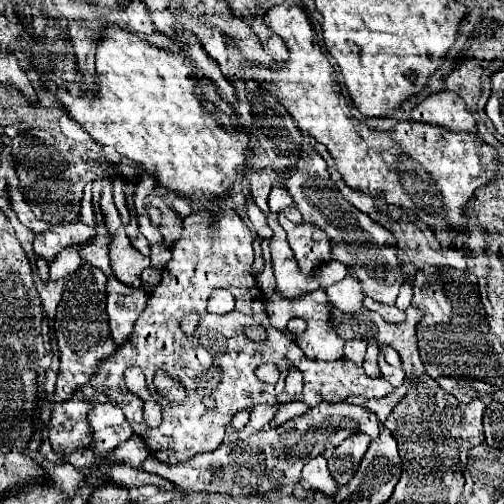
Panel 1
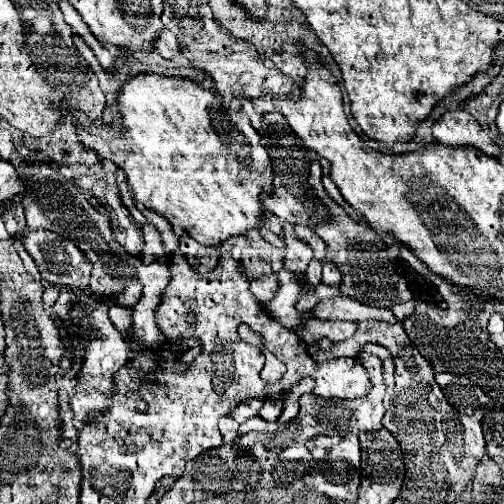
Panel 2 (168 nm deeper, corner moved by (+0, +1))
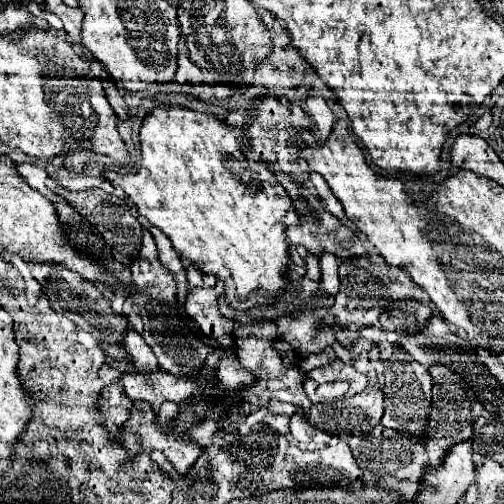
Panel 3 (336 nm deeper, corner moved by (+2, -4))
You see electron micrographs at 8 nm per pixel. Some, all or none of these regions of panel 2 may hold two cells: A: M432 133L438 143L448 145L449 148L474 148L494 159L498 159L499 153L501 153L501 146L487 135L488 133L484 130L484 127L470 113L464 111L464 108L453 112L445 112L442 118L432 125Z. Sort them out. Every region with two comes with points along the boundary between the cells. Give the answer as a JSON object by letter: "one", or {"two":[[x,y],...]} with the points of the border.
{"A":"one"}

